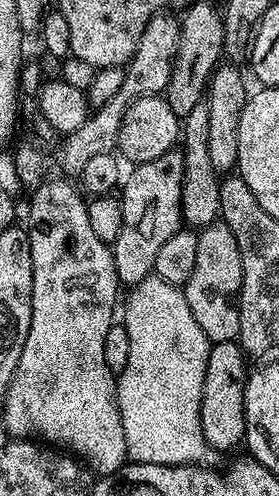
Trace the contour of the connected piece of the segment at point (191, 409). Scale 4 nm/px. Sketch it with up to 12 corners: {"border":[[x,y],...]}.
{"border":[[179,285],[125,297],[117,373],[127,457],[211,463],[211,340]]}

